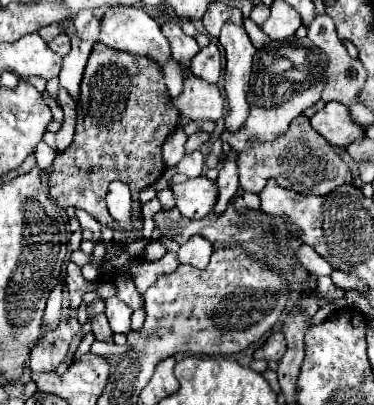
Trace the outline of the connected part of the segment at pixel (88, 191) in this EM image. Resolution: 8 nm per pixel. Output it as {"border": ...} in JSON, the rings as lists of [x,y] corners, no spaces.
{"border":[[[96,43],[84,69],[80,101],[76,105],[76,135],[72,145],[54,159],[48,181],[50,195],[58,207],[84,209],[102,225],[114,229],[114,219],[106,209],[106,193],[112,181],[122,181],[132,193],[132,217],[136,225],[130,237],[120,237],[120,241],[114,243],[130,245],[142,241],[138,191],[162,177],[162,143],[174,131],[180,117],[164,85],[164,77],[156,77],[156,69],[152,69],[144,57],[132,57],[130,53],[120,53]]]}

